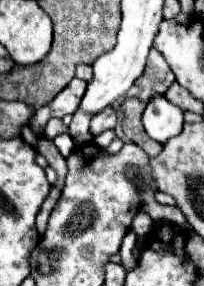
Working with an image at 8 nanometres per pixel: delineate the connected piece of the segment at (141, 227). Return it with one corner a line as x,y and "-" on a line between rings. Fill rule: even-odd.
139,211
133,219
131,230
133,230
139,238
143,238
143,236
147,236
147,234
151,232
151,228
153,228
153,220
151,217
147,213

